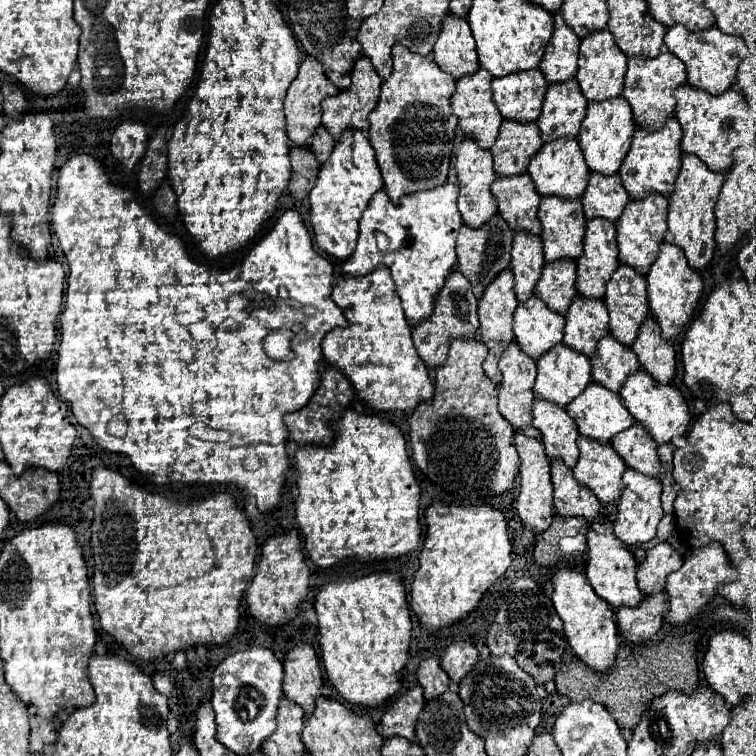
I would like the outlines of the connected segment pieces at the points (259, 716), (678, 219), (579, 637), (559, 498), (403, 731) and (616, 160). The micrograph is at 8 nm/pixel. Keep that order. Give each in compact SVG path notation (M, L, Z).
M250 647L246 651L236 651L234 655L226 657L216 669L214 669L214 695L212 695L212 707L216 713L216 737L222 745L226 745L236 755L246 755L262 747L264 739L274 733L274 717L278 711L278 703L282 697L282 663L276 659L276 655L266 647Z
M684 153L680 173L676 177L676 187L672 195L668 197L668 233L674 241L674 245L684 249L684 255L692 269L704 269L714 253L714 205L720 193L720 187L724 183L724 175L718 171L710 171L696 155Z
M574 567L558 569L552 577L552 587L554 587L552 603L556 607L558 617L564 621L564 633L576 657L580 657L586 665L598 671L604 671L606 667L610 667L616 659L618 647L624 643L624 637L620 635L618 623L616 623L614 609L594 593L592 585L586 581L584 571L578 571Z
M552 459L552 483L554 483L554 507L562 517L584 517L596 521L600 515L600 501L580 481L574 479L572 469L562 459Z
M414 685L406 689L402 695L396 697L394 703L390 703L382 715L382 737L400 735L410 741L414 741L414 725L418 719L418 713L424 707L424 693L420 685Z
M622 95L604 99L604 101L590 101L588 109L586 109L586 117L584 117L580 133L578 133L578 141L580 141L580 147L582 147L588 167L592 171L598 171L604 175L618 173L620 163L630 149L632 133L634 133L632 109Z

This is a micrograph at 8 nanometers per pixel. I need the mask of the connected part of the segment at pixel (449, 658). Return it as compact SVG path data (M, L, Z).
M458 639L444 649L440 661L442 661L442 669L448 673L448 677L454 683L460 683L460 679L468 671L474 669L474 665L478 661L478 649L470 641Z

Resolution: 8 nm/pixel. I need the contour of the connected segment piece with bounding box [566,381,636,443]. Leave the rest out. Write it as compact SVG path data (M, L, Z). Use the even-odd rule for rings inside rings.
M596 381L586 385L586 389L566 405L566 411L582 435L604 443L610 443L616 433L636 423L622 405L620 395Z

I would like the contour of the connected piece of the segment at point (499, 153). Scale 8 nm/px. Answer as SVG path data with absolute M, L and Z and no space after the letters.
M504 119L500 133L492 145L494 171L498 175L526 173L532 155L542 147L542 137L538 133L536 121L510 121Z

